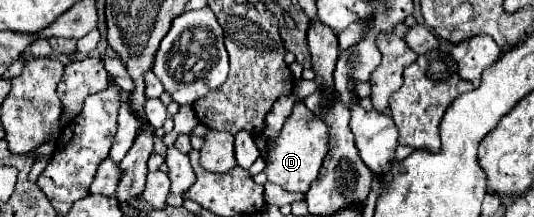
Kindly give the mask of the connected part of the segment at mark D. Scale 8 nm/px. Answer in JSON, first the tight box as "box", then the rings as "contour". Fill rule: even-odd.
{"box":[266,101,328,193],"contour":[[[300,101],[294,105],[292,115],[286,119],[280,137],[274,139],[274,145],[266,157],[266,177],[270,183],[280,185],[290,193],[306,193],[310,183],[318,177],[322,161],[328,153],[328,127],[324,121],[318,121],[310,109]]]}

